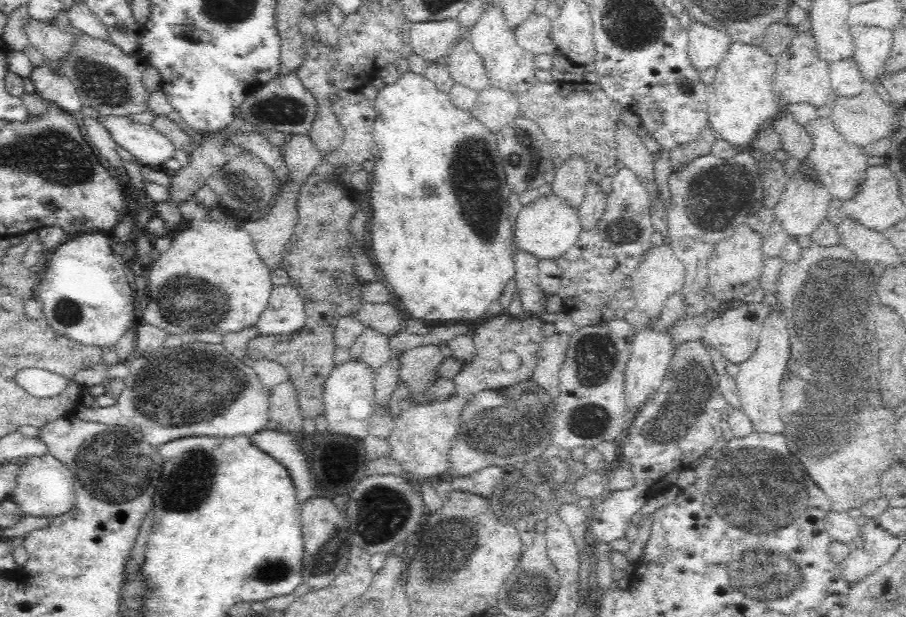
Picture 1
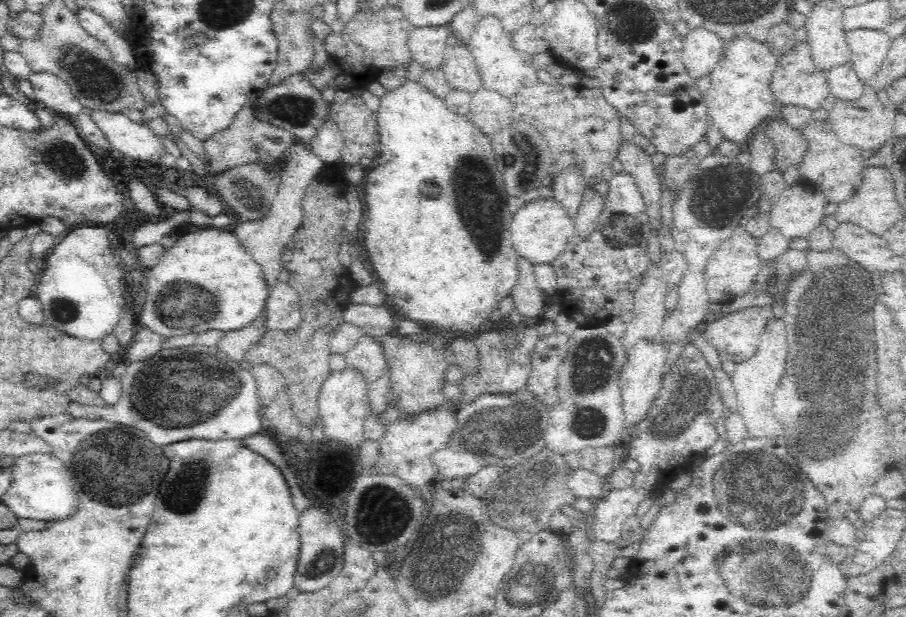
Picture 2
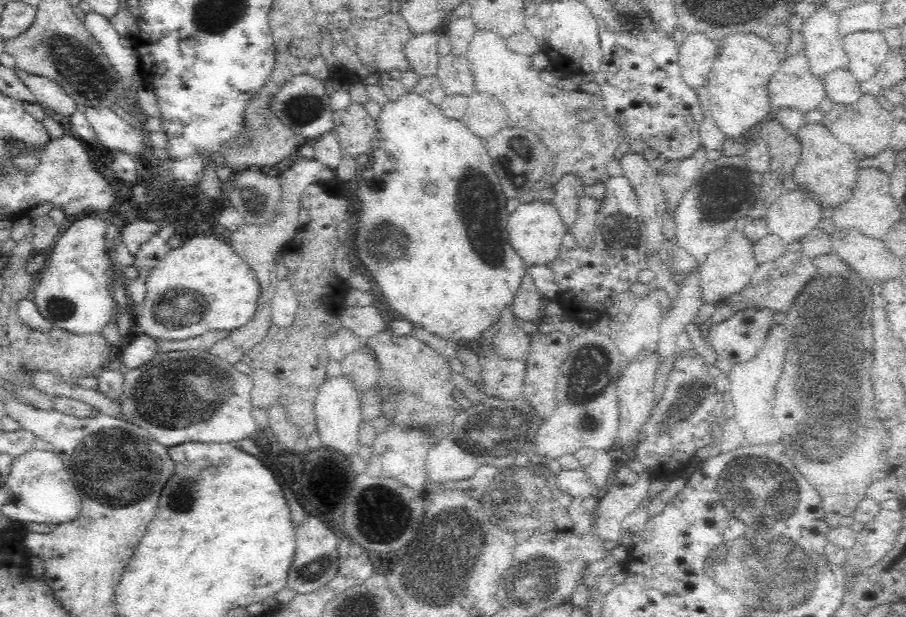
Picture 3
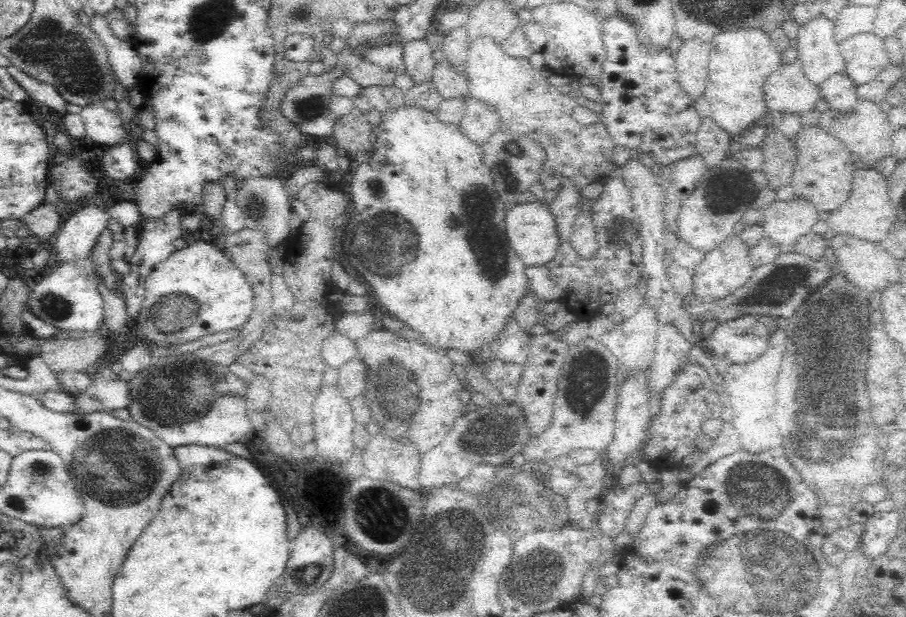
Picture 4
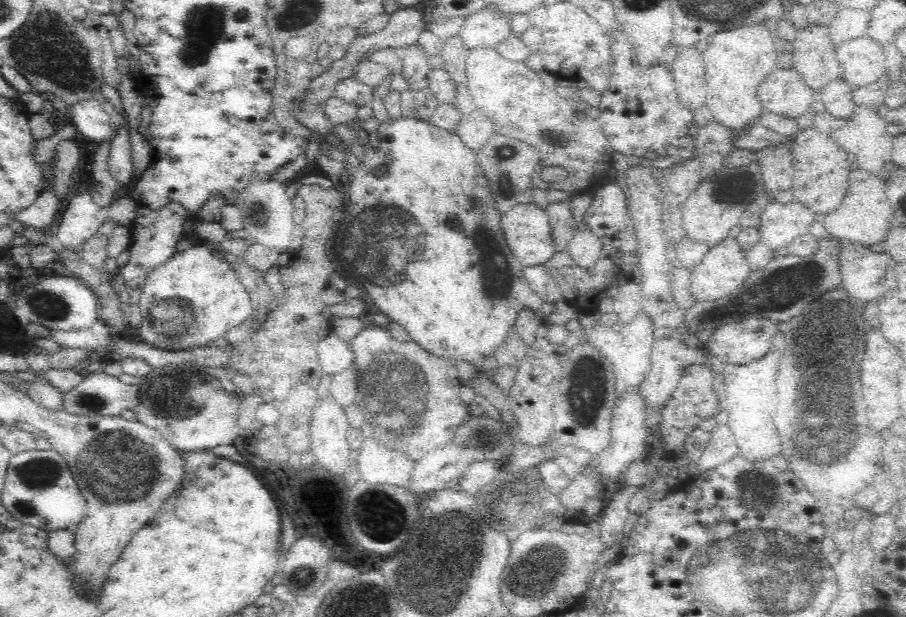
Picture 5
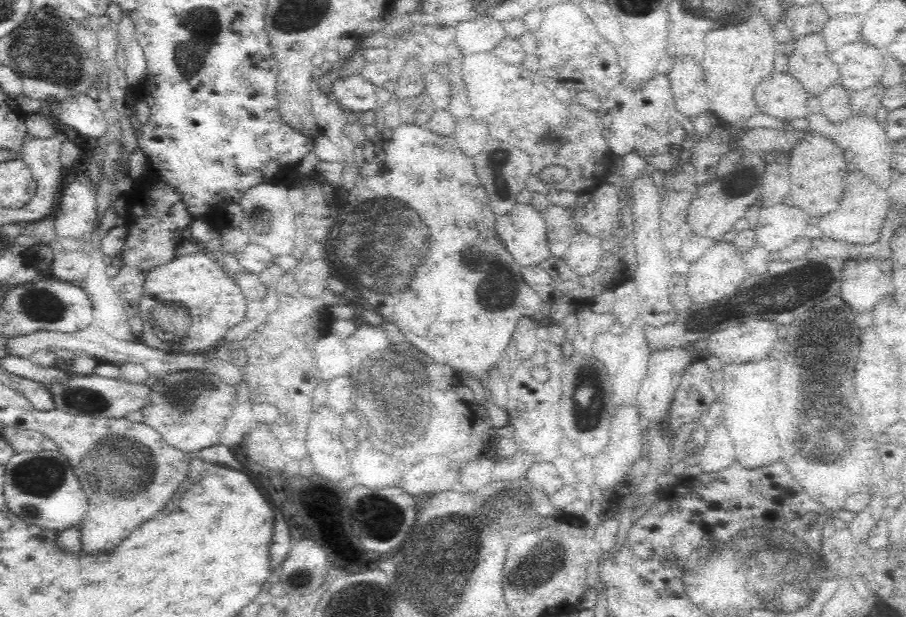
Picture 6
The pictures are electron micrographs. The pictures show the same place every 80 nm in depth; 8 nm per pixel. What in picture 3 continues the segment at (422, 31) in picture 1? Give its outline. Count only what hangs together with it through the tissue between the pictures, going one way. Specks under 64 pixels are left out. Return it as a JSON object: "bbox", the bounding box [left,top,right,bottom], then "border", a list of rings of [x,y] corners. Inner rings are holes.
{"bbox":[405,30,443,76],"border":[[[443,30],[426,32],[411,37],[405,44],[405,57],[409,68],[418,76],[435,76],[440,54],[437,46]]]}

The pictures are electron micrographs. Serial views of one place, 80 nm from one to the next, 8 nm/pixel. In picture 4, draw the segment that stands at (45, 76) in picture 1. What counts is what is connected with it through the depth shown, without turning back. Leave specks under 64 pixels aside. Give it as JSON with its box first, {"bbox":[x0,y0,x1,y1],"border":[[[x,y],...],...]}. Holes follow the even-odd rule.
{"bbox":[6,65,71,116],"border":[[[8,65],[6,72],[10,78],[28,93],[29,98],[36,100],[41,106],[46,106],[59,112],[61,116],[66,115],[71,110],[70,107],[60,98],[58,91],[49,84],[42,84],[27,74],[24,74],[19,68]]]}

